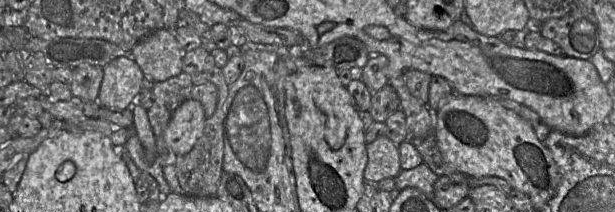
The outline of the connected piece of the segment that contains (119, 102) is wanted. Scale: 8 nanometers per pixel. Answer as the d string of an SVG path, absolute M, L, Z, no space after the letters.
M119 57L103 68L97 102L101 108L122 111L138 100L144 74L132 58Z

